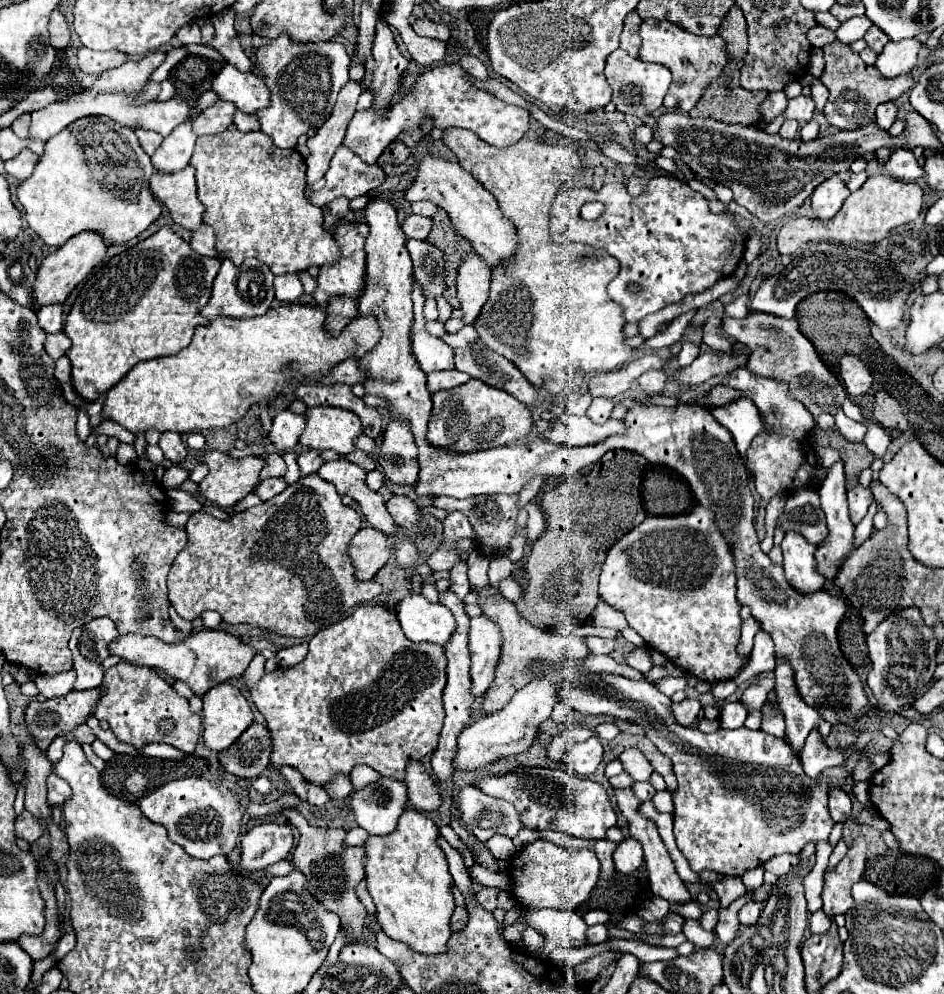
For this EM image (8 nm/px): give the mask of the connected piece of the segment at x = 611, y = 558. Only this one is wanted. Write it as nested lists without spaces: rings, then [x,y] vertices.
[[[696,506],[684,516],[648,516],[640,526],[614,542],[602,560],[598,594],[602,600],[622,610],[628,626],[654,650],[666,654],[688,674],[704,682],[730,680],[744,666],[742,658],[736,654],[742,620],[736,602],[734,560],[714,524],[714,514],[702,506]]]

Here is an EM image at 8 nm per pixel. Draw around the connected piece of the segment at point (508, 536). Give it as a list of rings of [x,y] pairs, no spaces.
[[[496,494],[496,496],[474,496],[474,498],[434,498],[433,506],[443,510],[460,510],[468,516],[474,528],[474,548],[488,558],[502,556],[508,552],[512,538],[518,534],[518,494]]]

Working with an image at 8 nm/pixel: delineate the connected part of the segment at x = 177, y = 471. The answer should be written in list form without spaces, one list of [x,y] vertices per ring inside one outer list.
[[[172,466],[172,468],[168,468],[166,472],[164,472],[164,476],[162,476],[162,486],[164,488],[178,488],[178,484],[180,482],[184,482],[188,478],[188,470],[186,468],[182,468],[182,466]]]

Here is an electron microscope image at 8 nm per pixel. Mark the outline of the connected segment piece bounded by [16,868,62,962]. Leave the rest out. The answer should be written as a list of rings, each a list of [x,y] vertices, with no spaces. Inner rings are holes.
[[[38,868],[38,888],[40,888],[42,900],[46,904],[46,908],[44,908],[46,928],[38,936],[20,936],[16,940],[20,944],[20,948],[32,958],[32,962],[46,958],[50,954],[52,946],[62,936],[62,932],[58,928],[58,920],[56,920],[56,894],[54,894],[54,888],[50,888],[50,884],[46,884],[46,876],[42,876],[42,868]]]

